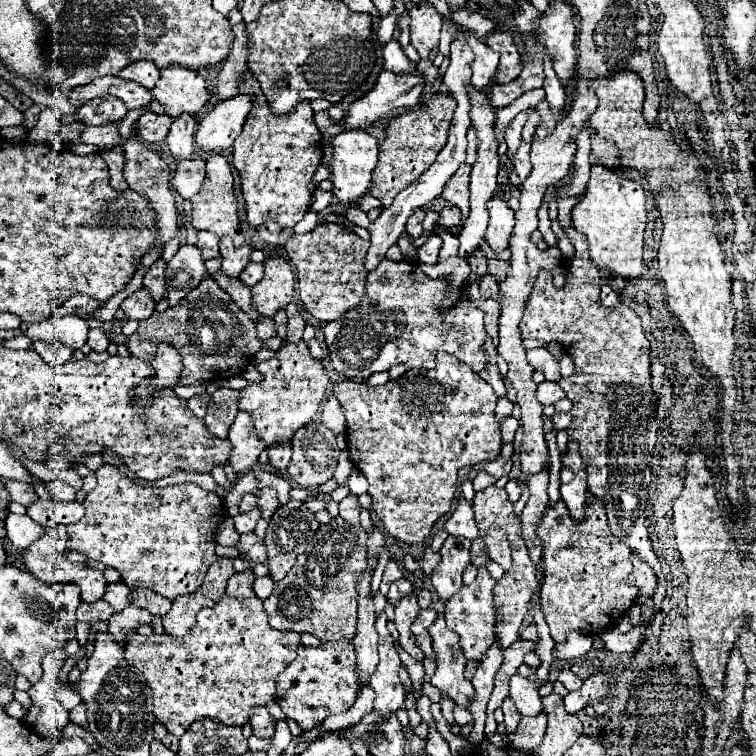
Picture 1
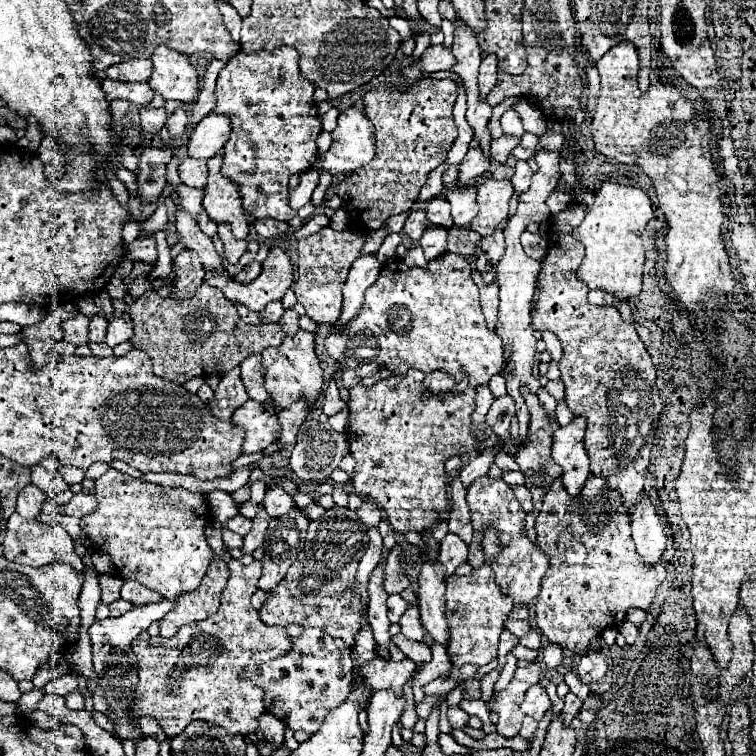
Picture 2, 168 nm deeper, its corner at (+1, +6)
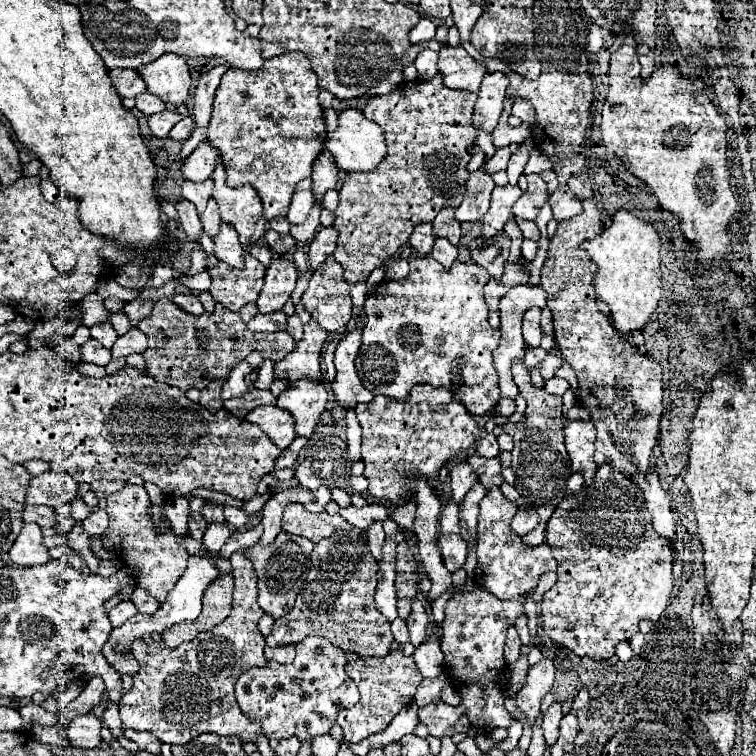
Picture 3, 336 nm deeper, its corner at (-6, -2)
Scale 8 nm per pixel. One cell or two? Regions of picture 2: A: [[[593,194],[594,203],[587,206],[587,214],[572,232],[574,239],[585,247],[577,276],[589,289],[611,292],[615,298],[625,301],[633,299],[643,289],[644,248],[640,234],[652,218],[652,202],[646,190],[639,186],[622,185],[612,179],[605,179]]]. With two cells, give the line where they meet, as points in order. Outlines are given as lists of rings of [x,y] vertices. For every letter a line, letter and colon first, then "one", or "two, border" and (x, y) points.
A: one

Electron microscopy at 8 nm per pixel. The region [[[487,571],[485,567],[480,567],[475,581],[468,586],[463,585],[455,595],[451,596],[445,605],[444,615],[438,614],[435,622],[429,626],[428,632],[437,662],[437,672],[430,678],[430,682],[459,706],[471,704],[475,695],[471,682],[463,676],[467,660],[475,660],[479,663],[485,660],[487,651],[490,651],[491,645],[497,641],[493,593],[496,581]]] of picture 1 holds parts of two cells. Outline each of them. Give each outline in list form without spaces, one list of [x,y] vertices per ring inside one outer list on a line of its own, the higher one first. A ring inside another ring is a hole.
[[[480,567],[475,581],[468,586],[463,585],[455,595],[451,596],[444,610],[446,626],[459,635],[458,648],[463,651],[466,660],[475,660],[479,663],[485,660],[487,651],[490,651],[491,645],[497,641],[495,632],[496,609],[493,593],[496,581],[487,571],[485,567]]]
[[[438,614],[428,632],[437,662],[437,672],[430,678],[431,684],[445,692],[456,705],[471,704],[475,689],[463,676],[467,660],[463,651],[458,648],[459,635],[446,626],[443,614]]]

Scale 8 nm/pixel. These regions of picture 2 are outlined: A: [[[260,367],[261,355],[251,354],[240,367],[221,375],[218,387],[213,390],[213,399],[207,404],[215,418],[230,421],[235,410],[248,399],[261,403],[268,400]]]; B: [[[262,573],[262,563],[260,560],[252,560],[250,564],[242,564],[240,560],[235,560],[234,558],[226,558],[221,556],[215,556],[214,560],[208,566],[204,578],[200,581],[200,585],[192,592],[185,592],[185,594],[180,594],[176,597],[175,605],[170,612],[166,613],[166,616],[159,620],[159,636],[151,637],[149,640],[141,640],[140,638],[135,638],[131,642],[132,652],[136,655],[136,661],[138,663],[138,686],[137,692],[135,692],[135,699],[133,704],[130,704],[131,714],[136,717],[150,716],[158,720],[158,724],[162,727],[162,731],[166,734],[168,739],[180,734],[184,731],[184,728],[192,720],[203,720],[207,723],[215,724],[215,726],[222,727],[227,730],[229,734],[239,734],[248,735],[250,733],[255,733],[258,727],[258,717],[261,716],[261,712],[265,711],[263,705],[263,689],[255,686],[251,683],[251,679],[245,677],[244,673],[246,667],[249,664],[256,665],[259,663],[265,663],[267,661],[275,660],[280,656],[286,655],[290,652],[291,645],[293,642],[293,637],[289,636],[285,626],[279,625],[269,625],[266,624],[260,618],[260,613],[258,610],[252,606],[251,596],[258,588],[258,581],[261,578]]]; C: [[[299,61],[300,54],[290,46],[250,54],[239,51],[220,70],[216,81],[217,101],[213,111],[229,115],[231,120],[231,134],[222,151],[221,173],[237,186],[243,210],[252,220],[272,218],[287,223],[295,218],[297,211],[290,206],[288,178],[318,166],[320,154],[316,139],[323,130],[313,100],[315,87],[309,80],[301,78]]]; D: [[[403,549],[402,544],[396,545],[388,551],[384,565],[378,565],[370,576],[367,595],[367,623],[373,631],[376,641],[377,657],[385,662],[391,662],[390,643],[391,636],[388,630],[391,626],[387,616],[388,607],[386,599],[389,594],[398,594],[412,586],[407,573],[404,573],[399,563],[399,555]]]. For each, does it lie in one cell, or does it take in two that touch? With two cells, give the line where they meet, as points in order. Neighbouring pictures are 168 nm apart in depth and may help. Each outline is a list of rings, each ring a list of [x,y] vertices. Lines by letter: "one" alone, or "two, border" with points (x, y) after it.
A: two, border (240, 367), (241, 382), (246, 394), (250, 398)
B: two, border (227, 560), (229, 573), (217, 610), (203, 619), (185, 623), (170, 637), (159, 636)
C: one
D: two, border (383, 566), (382, 587), (388, 594)

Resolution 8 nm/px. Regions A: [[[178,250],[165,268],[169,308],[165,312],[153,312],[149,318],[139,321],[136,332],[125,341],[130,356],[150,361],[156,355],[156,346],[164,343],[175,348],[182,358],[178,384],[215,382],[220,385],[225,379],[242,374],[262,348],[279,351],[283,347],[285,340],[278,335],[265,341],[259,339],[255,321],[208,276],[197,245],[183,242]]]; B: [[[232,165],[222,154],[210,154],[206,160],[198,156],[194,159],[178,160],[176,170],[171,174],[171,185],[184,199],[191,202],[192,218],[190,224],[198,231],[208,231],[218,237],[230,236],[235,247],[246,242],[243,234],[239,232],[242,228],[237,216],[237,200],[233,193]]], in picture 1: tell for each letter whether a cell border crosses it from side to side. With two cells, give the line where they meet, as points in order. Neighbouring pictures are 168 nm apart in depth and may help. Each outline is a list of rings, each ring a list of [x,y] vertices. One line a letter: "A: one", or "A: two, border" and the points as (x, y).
A: two, border (208, 276), (176, 305), (169, 307)
B: two, border (206, 160), (205, 175), (201, 187), (197, 193), (187, 198)

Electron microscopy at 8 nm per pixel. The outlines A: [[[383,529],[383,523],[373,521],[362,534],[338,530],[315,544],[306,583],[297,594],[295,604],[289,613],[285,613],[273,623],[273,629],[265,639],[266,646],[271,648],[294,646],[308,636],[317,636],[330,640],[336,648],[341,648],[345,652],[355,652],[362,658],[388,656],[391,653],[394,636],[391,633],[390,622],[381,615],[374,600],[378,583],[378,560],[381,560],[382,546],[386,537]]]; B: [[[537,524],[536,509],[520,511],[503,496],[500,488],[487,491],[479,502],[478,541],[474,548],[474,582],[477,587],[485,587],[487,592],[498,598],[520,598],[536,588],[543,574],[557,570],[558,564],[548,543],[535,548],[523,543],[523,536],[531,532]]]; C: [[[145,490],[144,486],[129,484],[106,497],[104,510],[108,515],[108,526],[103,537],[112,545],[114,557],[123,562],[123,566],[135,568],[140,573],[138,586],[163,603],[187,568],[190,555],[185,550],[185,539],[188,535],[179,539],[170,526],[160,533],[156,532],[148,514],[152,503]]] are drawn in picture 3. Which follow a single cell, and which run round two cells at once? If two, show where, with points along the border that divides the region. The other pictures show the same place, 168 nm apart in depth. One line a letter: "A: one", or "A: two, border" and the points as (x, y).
A: two, border (365, 531), (368, 551), (377, 561)
B: two, border (518, 510), (510, 522), (510, 528), (522, 539)
C: one

